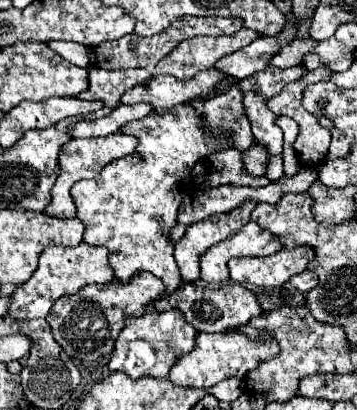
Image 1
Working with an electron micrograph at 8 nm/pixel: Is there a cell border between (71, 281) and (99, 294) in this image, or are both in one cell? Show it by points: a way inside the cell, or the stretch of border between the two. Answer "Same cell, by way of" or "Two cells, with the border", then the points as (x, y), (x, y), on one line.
Two cells, with the border (45, 318), (51, 312), (53, 305), (61, 297), (75, 294), (79, 289), (90, 284), (110, 284), (110, 282), (116, 280)

